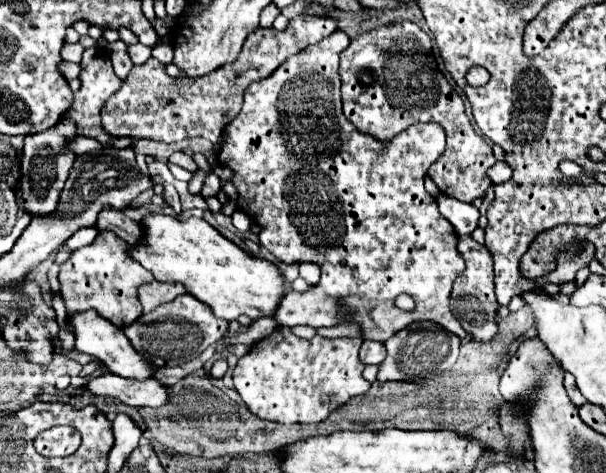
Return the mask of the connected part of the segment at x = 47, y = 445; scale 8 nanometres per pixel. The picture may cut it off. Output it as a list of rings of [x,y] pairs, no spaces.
[[[54,426],[36,436],[34,448],[42,456],[68,456],[80,446],[80,434],[72,426]]]

